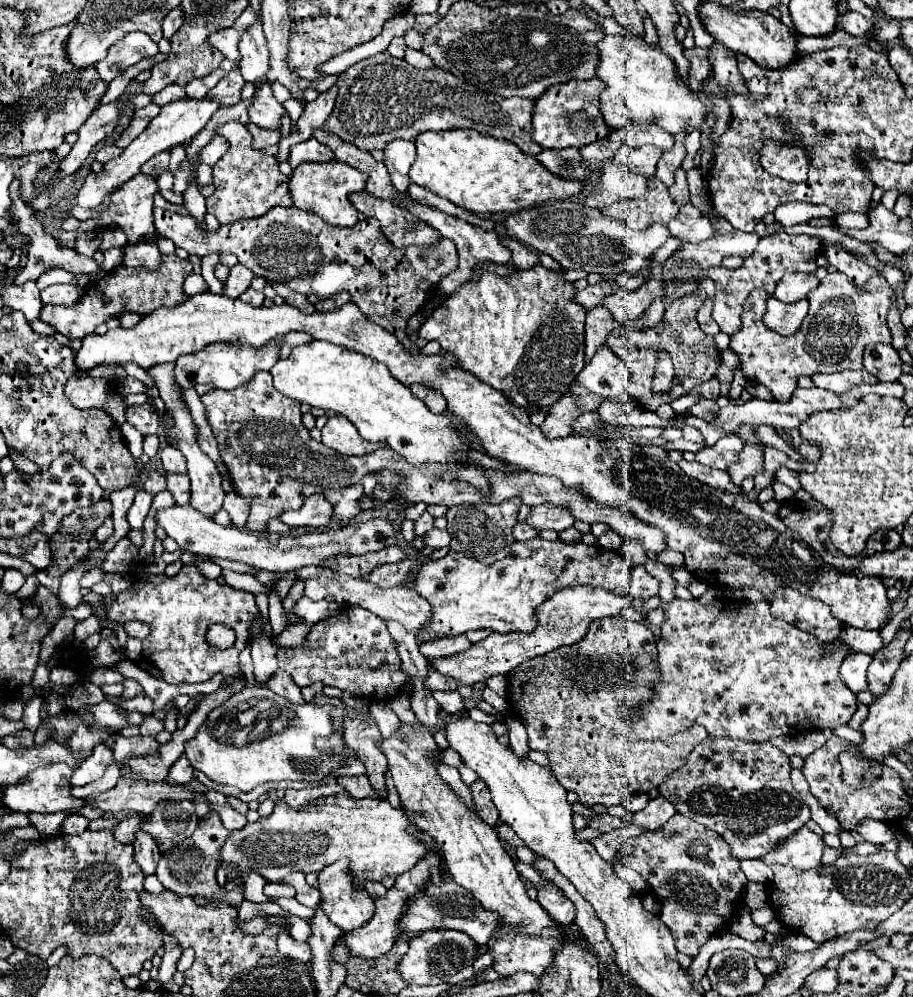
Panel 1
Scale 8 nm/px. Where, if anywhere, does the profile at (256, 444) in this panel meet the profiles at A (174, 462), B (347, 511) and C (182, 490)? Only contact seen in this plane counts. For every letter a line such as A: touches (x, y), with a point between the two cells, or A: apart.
A: apart
B: touches (343, 487)
C: apart

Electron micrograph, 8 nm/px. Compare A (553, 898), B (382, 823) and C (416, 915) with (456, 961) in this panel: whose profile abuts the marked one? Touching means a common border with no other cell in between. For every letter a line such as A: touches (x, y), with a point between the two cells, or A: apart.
A: apart
B: apart
C: touches (455, 930)

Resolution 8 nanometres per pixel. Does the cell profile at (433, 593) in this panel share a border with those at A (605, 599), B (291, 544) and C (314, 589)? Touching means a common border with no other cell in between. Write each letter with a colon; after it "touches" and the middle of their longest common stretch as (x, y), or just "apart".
A: touches (554, 594)
B: apart
C: touches (427, 602)

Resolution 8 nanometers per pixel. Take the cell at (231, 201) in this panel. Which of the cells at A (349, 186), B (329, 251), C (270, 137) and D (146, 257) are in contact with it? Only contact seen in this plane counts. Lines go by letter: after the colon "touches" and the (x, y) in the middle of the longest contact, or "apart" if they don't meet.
A: touches (289, 192)
B: touches (258, 216)
C: touches (251, 140)
D: apart

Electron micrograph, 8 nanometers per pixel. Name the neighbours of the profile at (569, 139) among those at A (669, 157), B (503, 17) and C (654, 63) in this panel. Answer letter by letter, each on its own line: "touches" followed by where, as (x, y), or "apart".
A: apart
B: touches (561, 83)
C: touches (599, 102)

